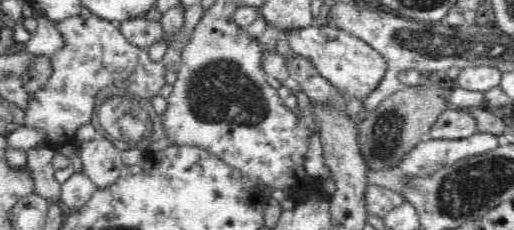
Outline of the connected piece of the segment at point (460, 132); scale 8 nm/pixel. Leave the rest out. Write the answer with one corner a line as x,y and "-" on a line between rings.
446,109
432,125
428,136
434,140
456,140
476,133
478,125
470,111

